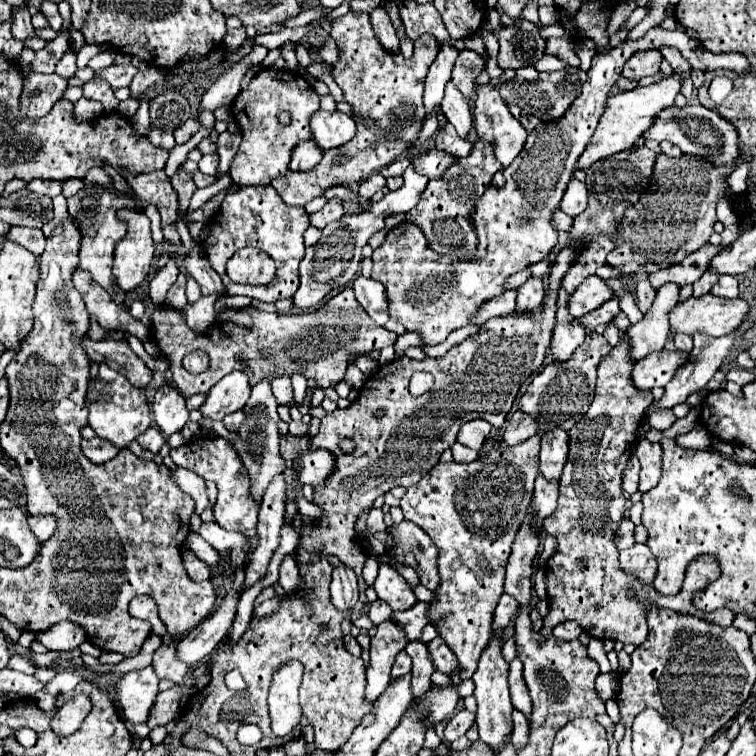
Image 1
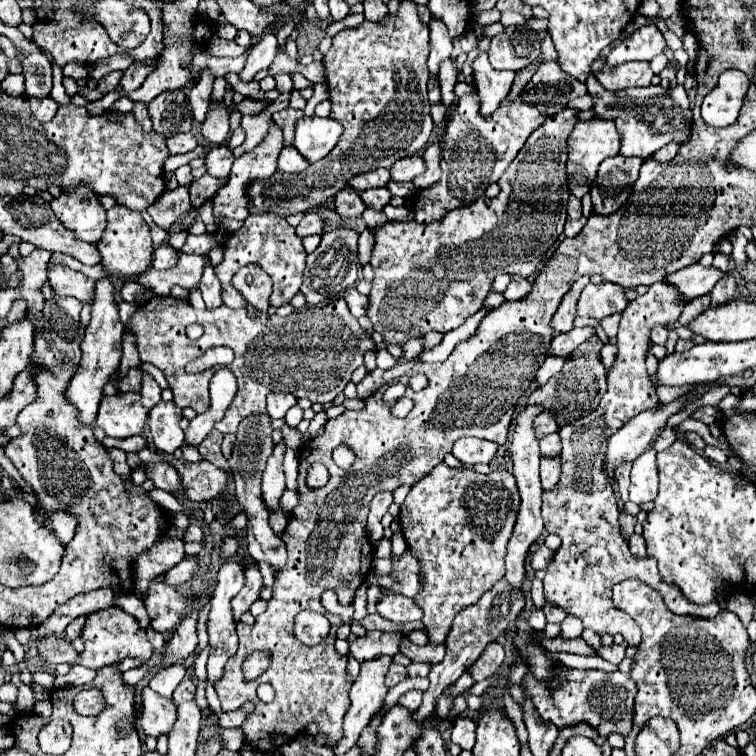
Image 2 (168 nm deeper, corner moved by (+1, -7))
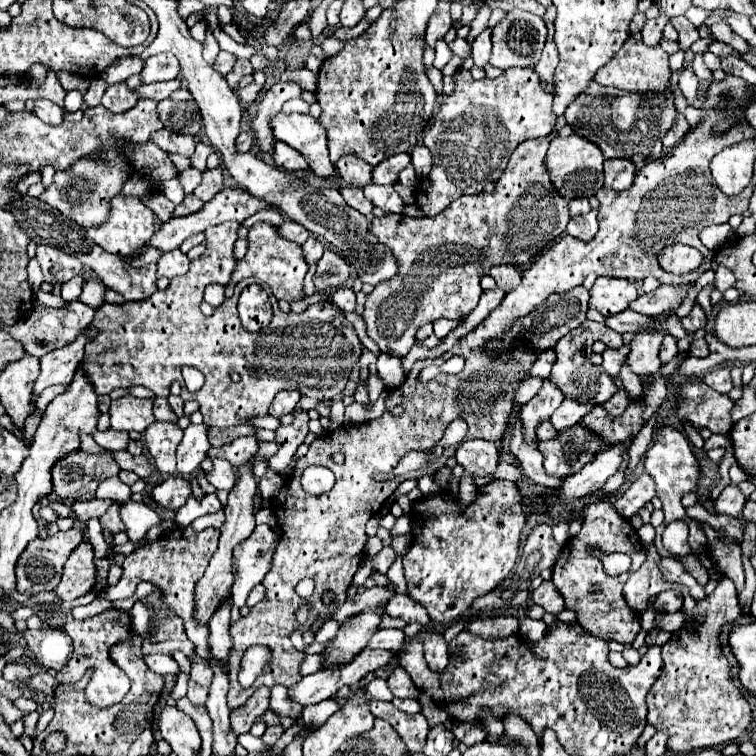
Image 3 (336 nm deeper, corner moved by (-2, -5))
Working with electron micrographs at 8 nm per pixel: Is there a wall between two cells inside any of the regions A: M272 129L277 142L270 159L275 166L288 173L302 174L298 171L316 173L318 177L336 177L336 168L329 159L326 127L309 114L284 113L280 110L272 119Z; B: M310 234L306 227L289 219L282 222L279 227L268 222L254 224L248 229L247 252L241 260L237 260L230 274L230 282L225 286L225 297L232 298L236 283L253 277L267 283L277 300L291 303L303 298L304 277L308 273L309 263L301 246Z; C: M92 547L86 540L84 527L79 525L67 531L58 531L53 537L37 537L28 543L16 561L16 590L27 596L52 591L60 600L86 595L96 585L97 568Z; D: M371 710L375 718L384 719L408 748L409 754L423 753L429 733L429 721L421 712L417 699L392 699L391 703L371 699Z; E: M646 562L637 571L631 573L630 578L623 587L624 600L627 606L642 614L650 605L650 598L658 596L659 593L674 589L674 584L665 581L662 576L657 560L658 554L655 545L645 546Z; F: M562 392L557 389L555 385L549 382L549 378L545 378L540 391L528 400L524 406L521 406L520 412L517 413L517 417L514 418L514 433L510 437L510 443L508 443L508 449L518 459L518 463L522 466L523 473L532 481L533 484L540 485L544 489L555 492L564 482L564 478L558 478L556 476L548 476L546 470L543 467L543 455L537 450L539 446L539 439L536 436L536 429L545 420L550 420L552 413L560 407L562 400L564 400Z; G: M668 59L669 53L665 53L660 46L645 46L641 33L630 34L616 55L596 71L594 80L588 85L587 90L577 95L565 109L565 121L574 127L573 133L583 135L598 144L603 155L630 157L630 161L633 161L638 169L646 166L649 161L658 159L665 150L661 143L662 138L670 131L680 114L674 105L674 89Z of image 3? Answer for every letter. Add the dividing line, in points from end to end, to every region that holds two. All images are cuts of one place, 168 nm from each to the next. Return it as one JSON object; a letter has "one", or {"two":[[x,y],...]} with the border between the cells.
{"A":{"two":[[277,141],[285,142],[295,148],[306,161],[309,170]]},"B":{"two":[[279,227],[278,231],[282,235],[300,246]]},"C":{"two":[[85,540],[67,556],[60,572],[59,580],[51,590]]},"D":{"two":[[391,701],[397,708],[406,713],[420,712]]},"E":"one","F":{"two":[[517,416],[520,423],[520,436],[528,445],[535,447]]},"G":{"two":[[593,81],[595,80],[603,85],[635,91],[663,91],[671,84]]}}

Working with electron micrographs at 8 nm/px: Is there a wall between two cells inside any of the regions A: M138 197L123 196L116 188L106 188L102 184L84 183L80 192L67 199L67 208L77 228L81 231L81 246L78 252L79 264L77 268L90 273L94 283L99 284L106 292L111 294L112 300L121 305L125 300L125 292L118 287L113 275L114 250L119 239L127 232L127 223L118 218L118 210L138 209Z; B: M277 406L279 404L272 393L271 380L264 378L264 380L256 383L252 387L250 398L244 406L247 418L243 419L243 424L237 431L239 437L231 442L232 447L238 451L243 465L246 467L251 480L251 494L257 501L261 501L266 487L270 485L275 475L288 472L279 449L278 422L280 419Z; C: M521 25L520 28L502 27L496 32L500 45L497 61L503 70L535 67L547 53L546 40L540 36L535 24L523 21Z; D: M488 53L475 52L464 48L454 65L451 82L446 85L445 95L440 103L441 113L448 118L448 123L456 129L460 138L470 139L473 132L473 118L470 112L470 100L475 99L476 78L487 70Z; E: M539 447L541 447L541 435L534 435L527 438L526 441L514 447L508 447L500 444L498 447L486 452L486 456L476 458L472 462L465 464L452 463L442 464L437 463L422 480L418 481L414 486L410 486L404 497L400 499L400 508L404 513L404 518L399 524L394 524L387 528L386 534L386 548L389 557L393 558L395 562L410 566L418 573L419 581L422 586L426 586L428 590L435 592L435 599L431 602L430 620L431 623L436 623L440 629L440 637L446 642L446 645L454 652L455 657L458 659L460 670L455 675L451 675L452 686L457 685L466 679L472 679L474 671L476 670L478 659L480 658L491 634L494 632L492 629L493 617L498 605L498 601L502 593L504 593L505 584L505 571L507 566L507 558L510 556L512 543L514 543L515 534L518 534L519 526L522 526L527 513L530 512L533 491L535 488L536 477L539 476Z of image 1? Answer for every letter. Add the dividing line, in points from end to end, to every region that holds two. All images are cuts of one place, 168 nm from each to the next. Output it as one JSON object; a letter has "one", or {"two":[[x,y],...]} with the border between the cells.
{"A":"one","B":"one","C":"one","D":{"two":[[452,81],[452,84],[467,103]]},"E":{"two":[[405,519],[413,521],[438,549],[437,570],[439,580],[437,589],[434,591]]}}

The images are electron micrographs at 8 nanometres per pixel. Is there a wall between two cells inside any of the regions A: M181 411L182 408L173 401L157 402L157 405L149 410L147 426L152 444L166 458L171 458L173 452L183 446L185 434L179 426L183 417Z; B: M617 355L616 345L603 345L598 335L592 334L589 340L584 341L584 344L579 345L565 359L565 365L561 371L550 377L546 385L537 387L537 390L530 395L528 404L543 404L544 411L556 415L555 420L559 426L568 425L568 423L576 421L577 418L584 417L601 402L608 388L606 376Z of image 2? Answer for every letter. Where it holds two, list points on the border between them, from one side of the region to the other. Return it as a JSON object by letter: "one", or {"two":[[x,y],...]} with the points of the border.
{"A":"one","B":{"two":[[604,345],[599,351],[599,359],[604,365],[607,374]]}}

